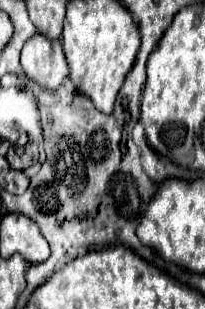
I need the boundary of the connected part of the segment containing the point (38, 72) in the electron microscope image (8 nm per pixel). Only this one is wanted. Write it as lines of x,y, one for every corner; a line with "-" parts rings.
39,33
23,45
21,67
29,79
47,91
55,91
69,75
61,41
47,41

